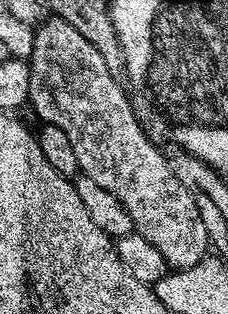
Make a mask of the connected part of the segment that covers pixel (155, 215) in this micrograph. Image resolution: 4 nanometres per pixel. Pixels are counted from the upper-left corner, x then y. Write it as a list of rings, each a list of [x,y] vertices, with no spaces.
[[[49,16],[33,31],[33,47],[27,61],[31,72],[28,105],[33,106],[42,123],[50,122],[55,124],[55,128],[63,128],[63,132],[67,132],[67,140],[75,152],[78,171],[84,177],[95,180],[99,188],[107,188],[107,192],[115,196],[115,200],[131,216],[134,231],[143,235],[159,250],[169,268],[174,271],[186,270],[202,262],[211,245],[199,209],[187,189],[171,174],[169,158],[157,151],[158,145],[138,124],[128,93],[122,83],[112,78],[95,46],[67,24],[66,20]]]

